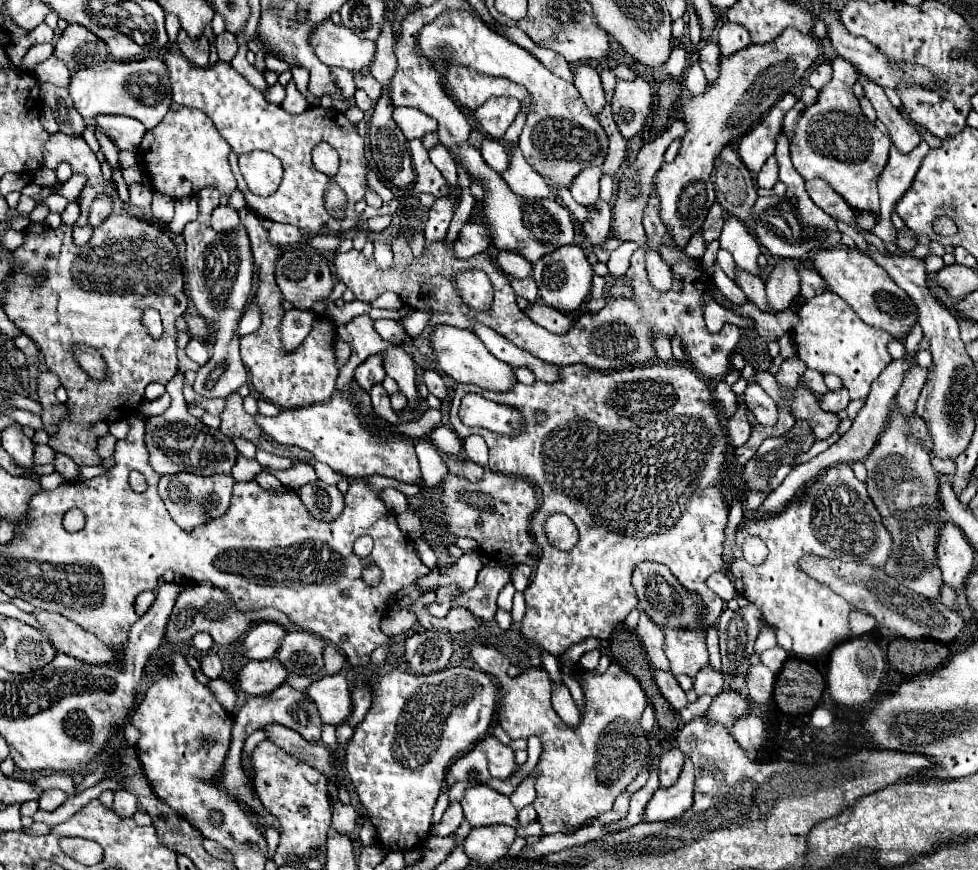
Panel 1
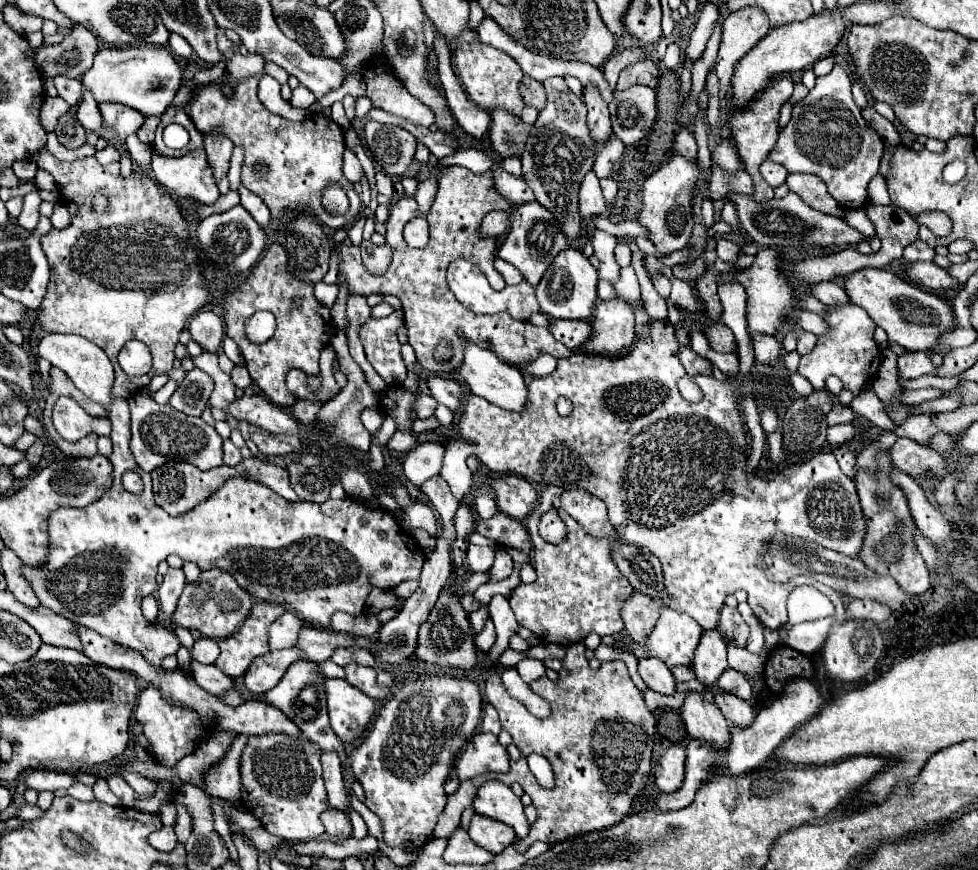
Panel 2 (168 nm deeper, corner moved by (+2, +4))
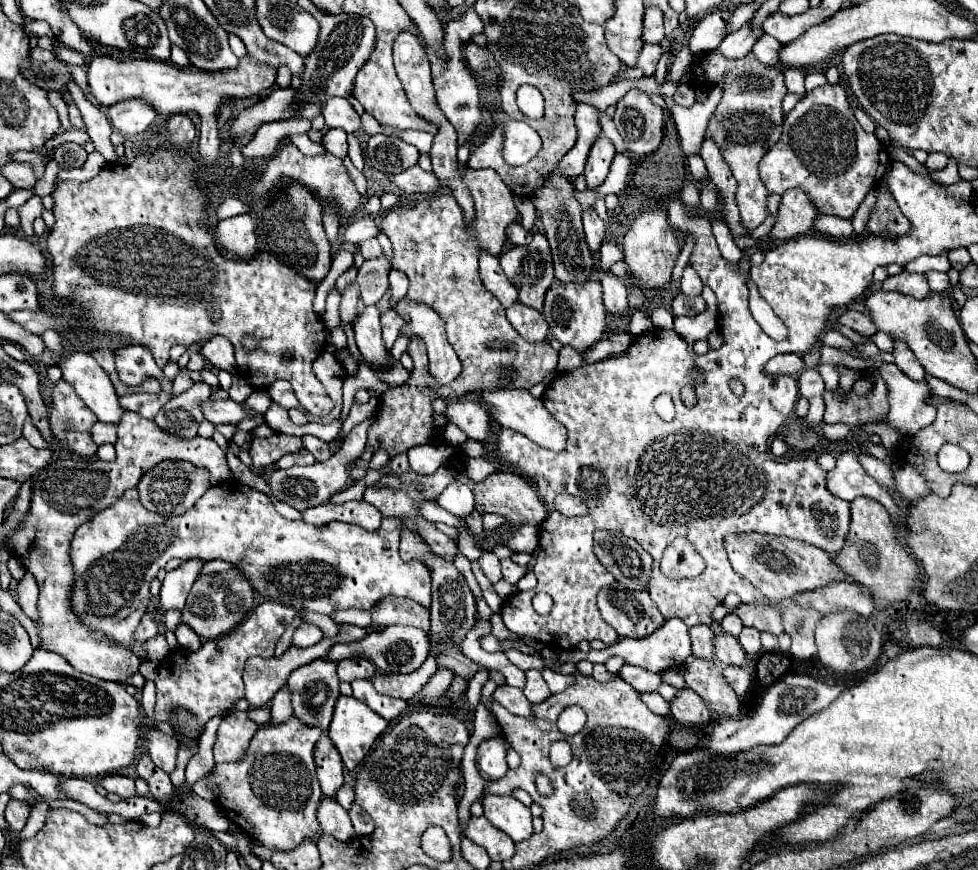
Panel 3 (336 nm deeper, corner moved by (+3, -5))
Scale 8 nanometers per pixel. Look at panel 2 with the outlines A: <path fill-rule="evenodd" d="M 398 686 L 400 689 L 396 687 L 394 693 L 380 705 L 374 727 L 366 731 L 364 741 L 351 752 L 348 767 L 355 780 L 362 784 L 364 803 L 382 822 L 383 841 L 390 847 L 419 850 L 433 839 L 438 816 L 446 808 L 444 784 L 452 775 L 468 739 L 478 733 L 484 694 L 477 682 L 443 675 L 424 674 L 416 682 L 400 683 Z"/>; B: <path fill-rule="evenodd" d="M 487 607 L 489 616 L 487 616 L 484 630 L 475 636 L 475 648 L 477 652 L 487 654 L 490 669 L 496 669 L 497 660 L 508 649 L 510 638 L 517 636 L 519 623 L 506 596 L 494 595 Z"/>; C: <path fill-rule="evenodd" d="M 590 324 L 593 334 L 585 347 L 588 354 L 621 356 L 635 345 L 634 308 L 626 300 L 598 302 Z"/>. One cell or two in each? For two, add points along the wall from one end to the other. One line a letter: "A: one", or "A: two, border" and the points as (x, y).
A: one
B: two, border (488, 616), (494, 625), (495, 635), (493, 643), (486, 651), (487, 653)
C: one

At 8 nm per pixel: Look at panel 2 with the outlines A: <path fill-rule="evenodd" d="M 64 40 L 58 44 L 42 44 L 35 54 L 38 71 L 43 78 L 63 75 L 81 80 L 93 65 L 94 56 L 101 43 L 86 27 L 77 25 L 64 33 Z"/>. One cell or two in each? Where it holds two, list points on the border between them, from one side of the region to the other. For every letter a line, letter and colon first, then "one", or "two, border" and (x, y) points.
A: one

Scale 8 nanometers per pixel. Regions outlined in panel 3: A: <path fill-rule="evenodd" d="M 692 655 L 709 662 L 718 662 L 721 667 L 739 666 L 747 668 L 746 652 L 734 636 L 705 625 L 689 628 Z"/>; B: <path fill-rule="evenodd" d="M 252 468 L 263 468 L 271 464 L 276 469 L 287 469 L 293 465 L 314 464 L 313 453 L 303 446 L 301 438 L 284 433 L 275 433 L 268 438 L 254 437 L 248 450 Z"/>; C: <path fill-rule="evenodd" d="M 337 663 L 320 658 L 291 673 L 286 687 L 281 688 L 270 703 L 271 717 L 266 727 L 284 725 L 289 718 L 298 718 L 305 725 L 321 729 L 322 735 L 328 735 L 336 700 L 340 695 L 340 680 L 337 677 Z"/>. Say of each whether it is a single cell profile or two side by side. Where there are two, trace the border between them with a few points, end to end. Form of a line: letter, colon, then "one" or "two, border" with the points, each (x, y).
A: two, border (716, 632), (713, 638), (713, 651), (717, 661)
B: two, border (303, 447), (281, 456), (273, 463)
C: two, border (286, 687), (289, 692), (292, 716)

